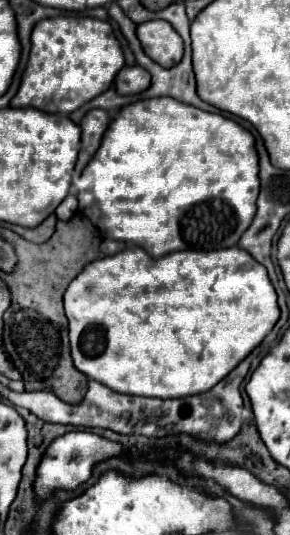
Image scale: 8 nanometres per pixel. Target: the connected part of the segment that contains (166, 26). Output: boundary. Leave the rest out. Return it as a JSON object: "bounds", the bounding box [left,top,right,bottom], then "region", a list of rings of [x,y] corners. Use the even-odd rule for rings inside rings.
{"bounds":[136,19,184,67],"region":[[[154,19],[140,23],[136,35],[140,39],[144,53],[162,67],[172,67],[172,63],[180,61],[184,45],[180,35],[176,35],[174,27],[168,21]]]}

